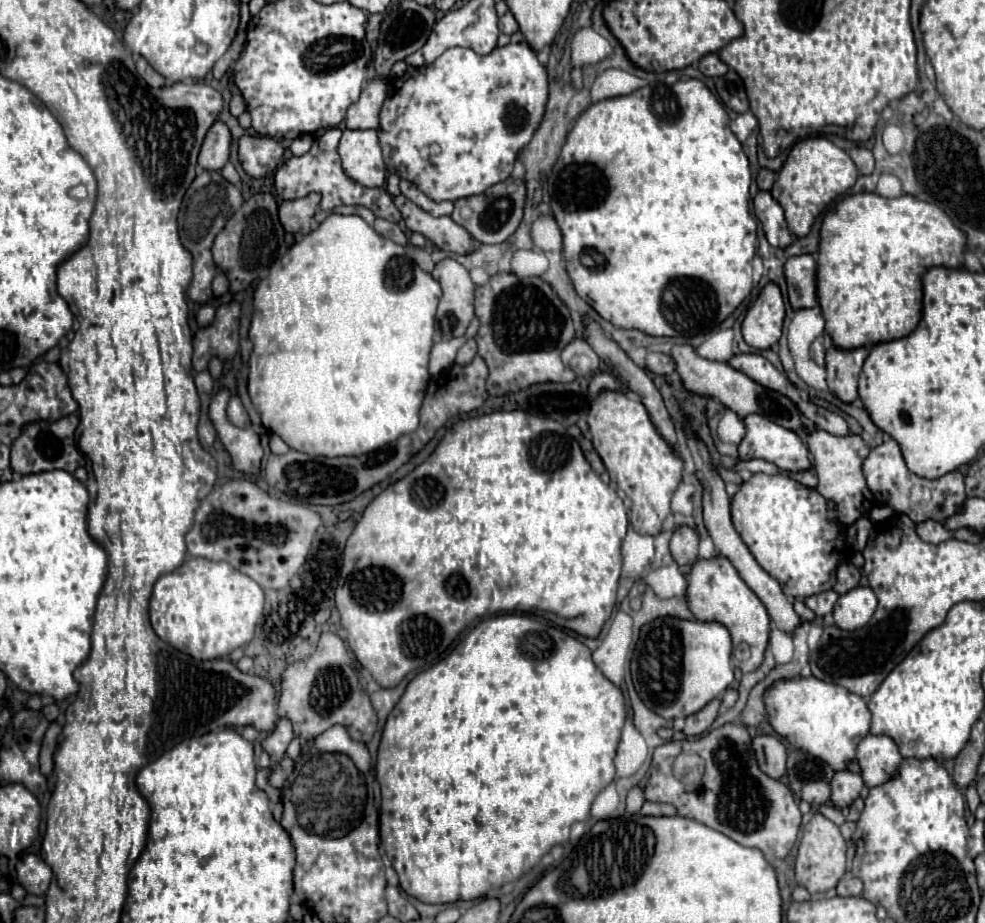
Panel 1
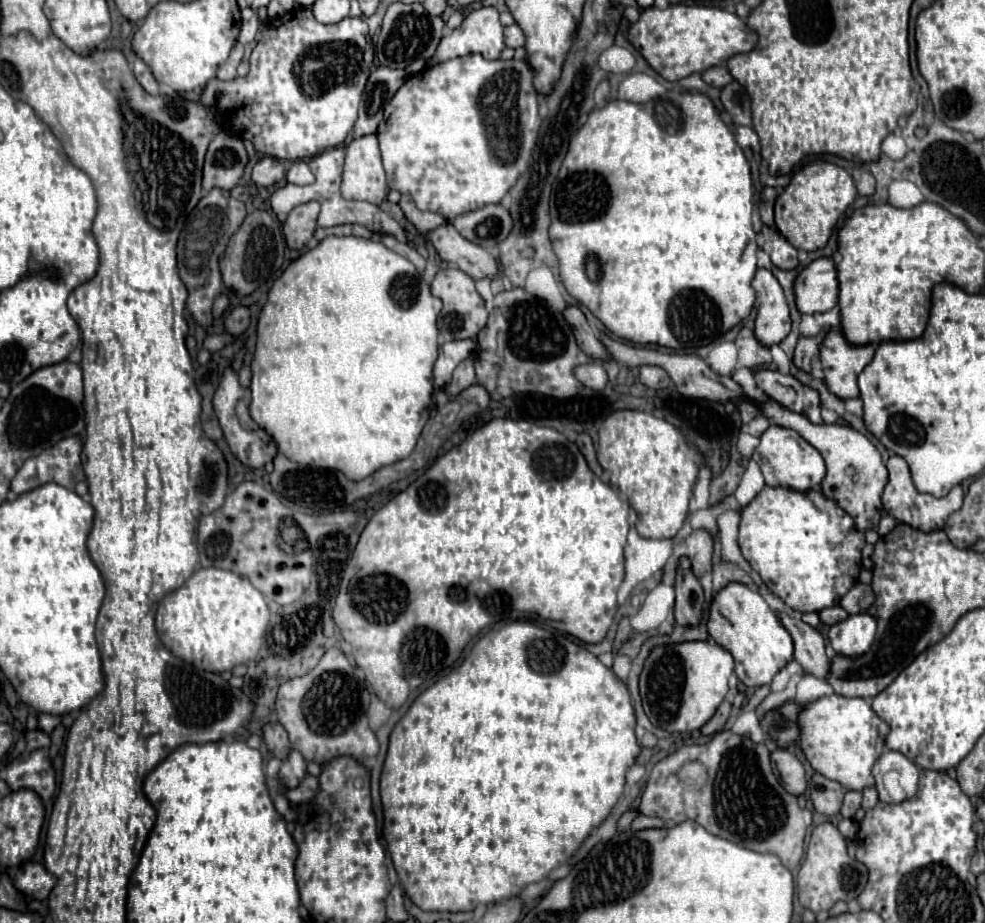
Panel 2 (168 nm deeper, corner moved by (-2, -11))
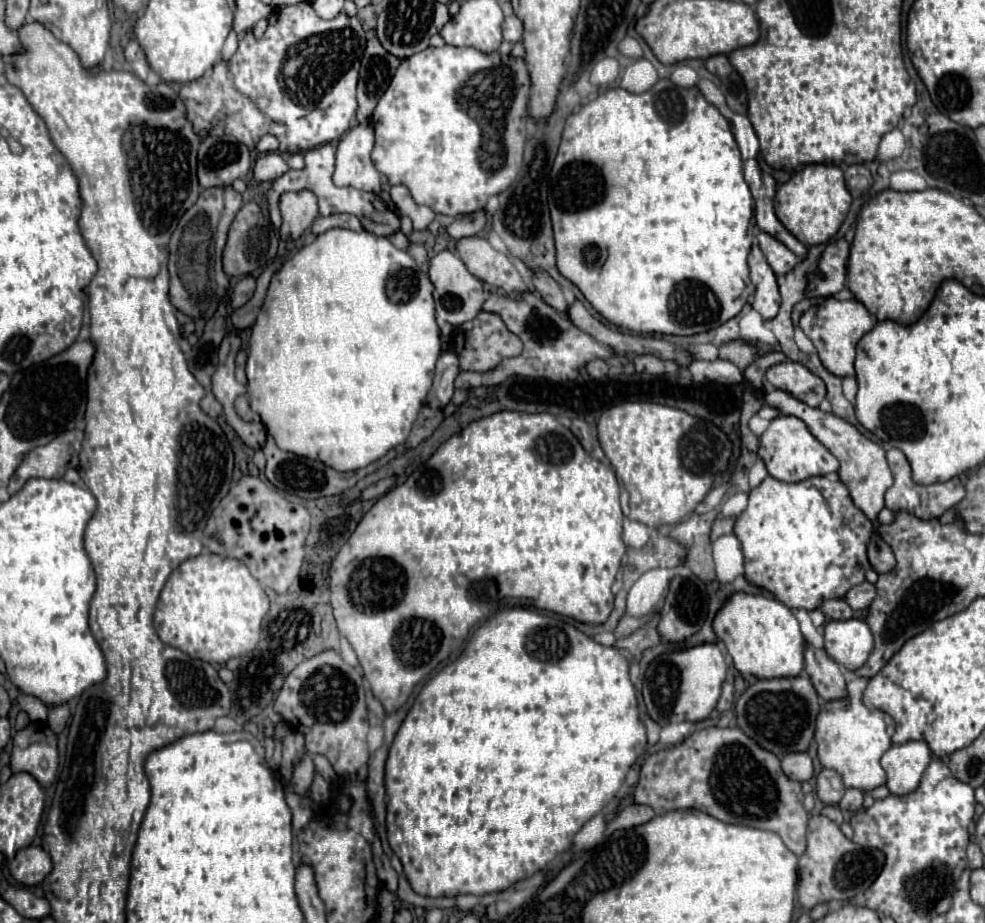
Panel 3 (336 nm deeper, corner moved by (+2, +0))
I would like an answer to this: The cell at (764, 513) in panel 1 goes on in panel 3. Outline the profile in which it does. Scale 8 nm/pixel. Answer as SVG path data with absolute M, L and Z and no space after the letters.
M767 476L749 492L749 504L735 520L735 534L745 554L745 578L769 590L785 606L805 610L821 606L825 598L843 598L851 586L865 580L863 572L869 568L867 544L871 540L871 528L871 520L855 508L847 488L839 480L829 480L825 476L807 478L797 484Z

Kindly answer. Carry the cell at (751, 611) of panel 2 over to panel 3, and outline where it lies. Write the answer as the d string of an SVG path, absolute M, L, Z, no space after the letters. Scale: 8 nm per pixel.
M735 592L715 614L713 632L727 646L735 668L757 678L797 676L803 670L803 634L791 610L773 596Z

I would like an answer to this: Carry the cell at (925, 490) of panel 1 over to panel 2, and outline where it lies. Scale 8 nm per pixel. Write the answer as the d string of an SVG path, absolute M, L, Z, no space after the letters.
M893 455L889 457L887 461L887 469L889 469L889 483L885 487L885 493L883 493L883 507L901 523L907 523L915 529L921 529L921 531L935 531L935 529L943 529L945 525L945 519L955 513L957 509L961 509L963 505L963 489L961 485L953 487L945 497L937 499L933 495L923 495L923 493L917 493L913 481L911 481L911 473L909 473L909 465L903 457L899 455Z

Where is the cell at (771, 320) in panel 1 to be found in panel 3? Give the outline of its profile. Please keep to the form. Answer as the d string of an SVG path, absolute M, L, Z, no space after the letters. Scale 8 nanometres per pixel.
M759 246L751 248L749 270L751 270L751 282L755 284L753 308L763 316L763 320L771 320L779 312L781 294L779 294L775 272L771 270L771 266L769 266L767 258L763 256L763 252L759 250Z

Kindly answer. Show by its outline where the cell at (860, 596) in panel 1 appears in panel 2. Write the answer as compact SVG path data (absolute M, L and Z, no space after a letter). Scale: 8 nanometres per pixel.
M867 613L849 615L845 621L835 623L827 637L837 655L843 657L861 657L865 655L875 639L875 619Z

